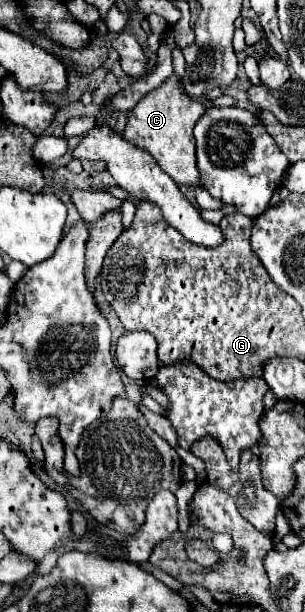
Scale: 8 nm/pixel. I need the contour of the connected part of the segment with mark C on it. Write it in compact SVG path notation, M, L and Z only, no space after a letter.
M171 74L159 88L147 92L137 106L127 114L127 126L123 130L123 138L145 150L155 158L155 162L161 166L165 174L169 174L177 184L199 184L199 168L195 158L195 142L193 142L193 128L197 120L203 116L205 106L197 100L189 98L177 76Z

